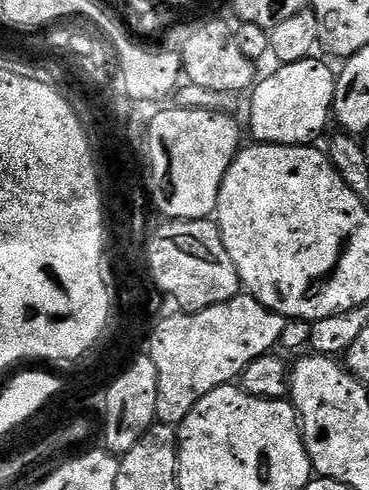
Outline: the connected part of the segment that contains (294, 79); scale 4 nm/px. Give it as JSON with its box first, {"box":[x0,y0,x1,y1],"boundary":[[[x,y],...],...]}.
{"box":[250,58,336,145],"boundary":[[[308,58],[292,64],[281,64],[277,74],[258,81],[250,89],[251,96],[251,137],[252,141],[261,144],[302,144],[310,145],[314,136],[319,136],[327,128],[327,120],[332,119],[335,103],[336,69],[326,64],[328,61]]]}

